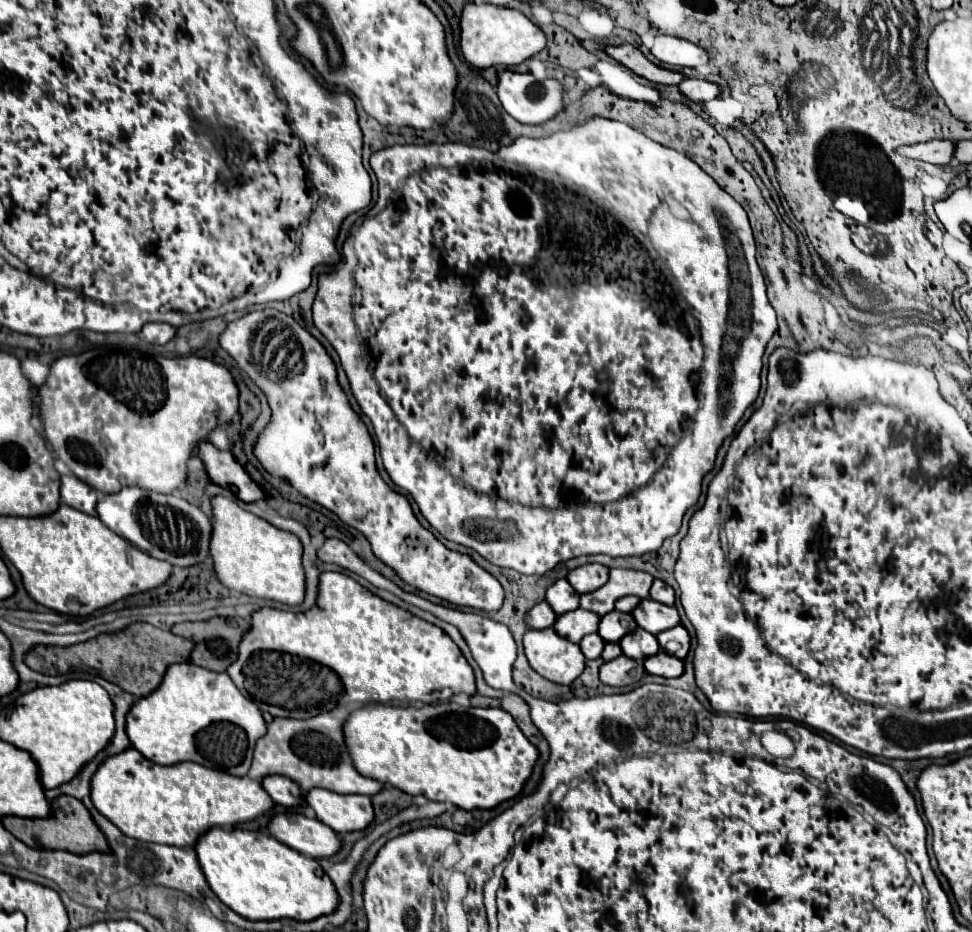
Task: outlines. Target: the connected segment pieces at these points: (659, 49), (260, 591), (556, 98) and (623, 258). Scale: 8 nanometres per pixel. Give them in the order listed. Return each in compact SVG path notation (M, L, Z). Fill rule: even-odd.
M656 36L650 52L662 64L670 64L670 66L698 68L698 66L708 64L708 54L704 48L682 38L674 38L674 36Z
M216 496L212 500L214 508L214 530L210 552L214 560L214 570L220 582L246 596L256 596L264 600L276 600L288 606L302 604L306 594L306 574L302 566L302 542L296 534L284 532L270 522L242 510L236 502Z
M502 72L498 76L498 98L504 106L504 110L516 118L522 124L542 124L550 118L554 118L564 108L564 90L556 80L546 78L544 82L538 82L530 72L518 74L518 72Z
M592 116L592 118L586 118L586 120L584 120L584 122L582 122L582 124L576 124L576 126L572 126L572 128L570 128L570 130L560 130L560 132L554 132L554 134L552 134L552 136L548 136L548 140L550 140L550 146L548 146L548 144L544 144L544 140L546 140L546 138L516 138L516 140L514 140L514 142L512 142L512 144L510 144L510 146L501 146L501 147L500 147L500 149L499 149L499 150L498 150L498 151L497 151L497 152L496 152L496 153L494 153L494 152L488 152L488 150L482 150L482 148L474 148L474 146L466 146L466 144L458 144L458 142L448 142L448 144L420 144L420 146L418 146L418 144L404 144L404 146L402 146L402 144L396 144L396 146L390 146L390 148L382 148L382 150L378 150L378 152L376 152L376 154L372 154L372 156L370 156L370 168L372 168L372 170L374 170L374 174L376 174L376 178L378 178L378 192L379 192L379 197L378 197L378 200L377 200L377 202L376 202L376 203L375 203L375 204L374 204L374 208L372 208L372 210L370 210L370 212L368 212L368 214L366 214L366 216L372 216L372 218L366 218L366 220L364 220L364 222L362 222L362 224L360 224L360 228L358 228L358 232L356 232L356 234L354 234L354 252L356 252L356 258L358 258L358 266L356 266L356 270L354 270L354 280L352 280L352 274L346 274L346 264L340 264L340 266L338 266L338 268L336 268L336 270L332 270L332 272L328 272L328 274L320 274L320 276L318 276L318 285L319 285L319 286L318 286L318 291L317 291L317 294L316 294L316 297L315 297L315 300L314 300L314 303L313 303L313 306L312 306L312 317L313 317L313 322L314 322L314 324L316 324L316 328L318 328L318 330L320 330L320 332L322 332L322 334L324 334L324 336L326 336L326 340L328 340L328 342L330 342L330 344L332 344L332 348L334 348L334 350L336 350L336 352L338 352L338 356L340 356L340 364L342 364L342 368L344 368L344 372L346 372L346 376L348 376L348 382L350 382L350 390L352 390L352 394L354 394L354 398L356 398L356 402L358 402L358 406L360 406L360 410L362 410L362 412L364 412L364 414L366 414L366 416L368 416L368 418L370 418L370 422L372 422L372 428L374 428L374 434L376 434L376 440L378 440L378 448L380 448L380 456L382 456L382 462L384 462L384 468L386 468L386 472L388 472L388 476L390 476L390 480L392 480L392 482L394 482L394 484L396 484L396 486L398 486L398 488L402 488L402 490L406 490L406 492L408 492L408 494L410 494L410 496L412 496L412 498L414 498L414 502L416 502L416 504L418 504L418 508L420 508L420 512L422 512L422 516L424 516L424 518L426 518L426 520L428 520L428 522L430 522L430 526L432 526L432 528L434 528L434 530L438 530L438 532L440 532L440 534L442 534L442 536L444 536L444 538L446 538L446 540L450 540L450 542L456 542L456 544L462 544L462 546L468 546L468 548L472 548L472 550L476 550L476 552L478 552L478 554L480 554L480 556L484 556L484 558L486 558L486 560L488 560L488 562L490 562L490 564L494 564L494 566L500 566L500 568L512 568L512 570L516 570L516 572L520 572L520 574L544 574L544 572L548 572L548 570L552 570L552 568L554 568L554 566L556 566L556 564L560 564L560 562L566 562L566 560L570 560L570 558L576 558L576 556L582 556L582 554L608 554L608 556L642 556L642 554L646 554L646 552L654 552L654 550L658 550L658 548L660 548L660 546L662 546L662 542L664 542L664 540L666 540L666 538L668 538L668 536L674 536L674 534L676 534L676 532L678 532L678 530L680 530L680 524L682 524L682 516L684 516L684 512L686 512L686 510L688 510L688 508L690 508L690 506L694 506L694 504L696 504L696 502L698 502L698 498L700 498L700 486L702 486L702 478L704 478L704 476L706 476L706 474L708 474L708 472L710 472L710 470L712 470L712 468L714 468L714 462L716 462L716 454L718 454L718 450L720 450L720 446L722 446L722 442L724 442L724 440L726 440L726 438L728 438L728 436L732 436L732 432L734 432L734 428L736 428L736 424L738 424L738 420L740 420L740 418L742 418L742 416L744 416L744 412L746 412L746 408L748 408L748 406L752 406L752 404L754 404L754 400L756 400L756 398L758 398L758 390L760 390L760 370L762 370L762 354L764 354L764 348L766 348L766 344L768 344L768 340L770 340L770 338L772 338L772 336L774 336L774 332L776 332L776 330L778 330L778 324L776 324L776 312L774 312L774 308L772 308L772 306L770 306L770 302L768 302L768 296L766 296L766 282L764 282L764 276L762 276L762 272L760 272L760 268L758 268L758 264L756 264L756 246L754 246L754 238L752 238L752 230L750 230L750 224L748 224L748 216L746 216L746 210L744 210L744 208L742 208L742 206L740 206L740 204L738 204L738 202L736 202L736 200L734 200L734 198L732 198L732 196L730 196L730 194L726 194L726 192L724 192L724 190L722 190L722 188L720 188L720 186L718 186L718 184L716 184L716 182L714 182L714 180L712 180L712 178L710 178L710 176L708 176L708 174L706 174L706 172L704 172L704 170L702 170L702 168L700 168L700 166L698 166L698 164L696 164L696 162L694 162L694 160L690 160L690 158L688 158L688 156L686 156L686 154L680 154L680 152L676 152L676 150L672 150L672 148L666 148L666 146L662 146L662 144L658 144L658 142L654 142L654 140L650 140L650 138L648 138L648 136L644 136L644 134L642 134L642 132L638 132L638 130L634 130L634 128L630 128L630 126L628 126L628 124L624 124L624 122L618 122L618 120L610 120L610 118L604 118L604 116ZM612 182L614 182L614 188L616 188L616 190L618 190L618 192L610 192L610 184L612 184ZM624 184L642 184L642 186L646 186L646 188L650 188L650 190L652 190L652 192L654 192L654 194L656 194L656 196L658 196L658 198L660 198L660 204L658 204L658 206L656 206L656 208L654 208L654 214L652 214L652 216L650 216L650 220L648 220L648 226L642 226L642 228L640 228L640 226L638 226L638 224L636 224L636 222L634 222L634 220L632 220L632 218L630 218L630 216L626 216L626 214L622 214L622 210L614 210L614 208L612 208L612 206L610 206L610 204L608 204L608 202L606 202L606 200L602 200L602 198L612 198L612 200L624 200L624 194L622 194L622 192L620 192L620 190L624 190ZM734 238L736 238L736 240L738 240L738 242L740 242L740 248L742 248L742 254L744 254L744 258L742 258L742 264L740 264L740 266L736 266L736 270L734 270L734 260L732 260L732 258L734 258L734 256L732 256L732 254L730 254L730 250L728 250L728 244L732 244L732 242L734 242ZM654 248L656 248L656 250L658 250L658 254L660 254L660 256L662 256L662 258L658 258L658 294L656 294L656 250L654 250ZM670 272L672 272L672 274L674 274L674 278L676 278L676 280L678 280L678 284L680 284L680 289L679 289L679 288L678 288L678 284L676 284L676 280L674 280L674 296L672 296L672 274L670 274ZM364 346L366 346L366 350L368 350L368 354L370 354L370 356L372 356L372 362L374 362L374 368L370 368L370 362L368 362L368 360L366 360L366 358L364 358L364 350L362 350L362 348L364 348ZM702 360L704 360L704 370L706 370L706 376L704 376L704 388L706 388L706 394L704 394L704 404L702 404L702 408L700 408L700 410L698 410L698 400L696 400L696 376L698 376L698 372L700 372L700 370L702 370ZM694 414L696 414L696 418L694 418L694 428L692 428L692 438L686 438L686 440L680 440L680 438L682 438L682 422L684 422L684 420L686 420L686 418L692 418L692 416L694 416ZM444 482L450 482L450 484L466 484L466 486L438 486L438 484L444 484ZM618 498L622 498L622 500L620 500L620 508L600 508L600 506L590 506L590 504L606 504L606 502L616 502L616 500L618 500Z

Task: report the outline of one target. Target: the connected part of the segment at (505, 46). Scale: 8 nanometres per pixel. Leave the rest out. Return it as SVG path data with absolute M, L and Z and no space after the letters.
M466 4L460 16L460 58L476 70L496 64L514 66L534 56L546 46L544 32L532 24L522 12L494 4Z

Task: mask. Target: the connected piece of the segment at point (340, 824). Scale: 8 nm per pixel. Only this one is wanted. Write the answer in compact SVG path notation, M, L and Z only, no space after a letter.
M316 788L306 792L306 804L314 808L318 820L328 824L338 834L364 830L374 822L370 796L342 796Z

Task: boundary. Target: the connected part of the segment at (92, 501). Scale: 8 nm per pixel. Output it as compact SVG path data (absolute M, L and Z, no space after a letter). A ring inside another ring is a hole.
M62 476L62 484L60 484L60 496L62 502L84 512L90 516L96 516L96 502L98 502L98 492L88 486L86 482L82 482L76 476Z

